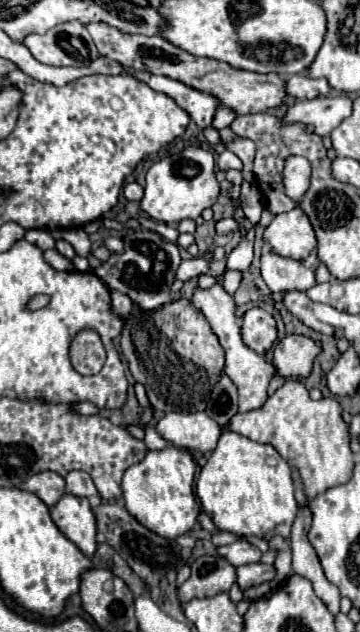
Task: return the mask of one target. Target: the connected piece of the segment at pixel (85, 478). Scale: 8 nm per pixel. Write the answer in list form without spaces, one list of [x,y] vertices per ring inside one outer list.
[[[72,471],[64,477],[64,481],[66,481],[66,487],[64,487],[66,493],[74,493],[76,497],[98,495],[98,491],[96,491],[96,487],[94,487],[94,483],[86,471]]]

